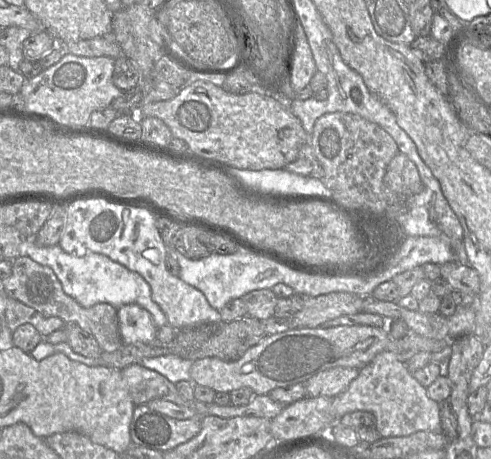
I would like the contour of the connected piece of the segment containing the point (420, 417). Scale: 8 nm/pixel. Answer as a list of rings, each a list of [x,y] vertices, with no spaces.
[[[382,351],[359,370],[346,390],[333,398],[331,416],[334,424],[347,413],[369,411],[375,416],[374,427],[381,437],[401,437],[418,431],[442,432],[440,405],[429,398],[426,388],[412,376],[398,355]]]

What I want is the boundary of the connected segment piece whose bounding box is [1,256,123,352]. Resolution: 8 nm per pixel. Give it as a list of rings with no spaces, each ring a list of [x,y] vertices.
[[[20,256],[12,260],[12,273],[1,282],[1,292],[5,297],[14,298],[43,316],[58,317],[66,324],[78,325],[94,336],[102,352],[114,352],[123,345],[118,327],[118,308],[108,303],[98,303],[89,308],[82,307],[64,292],[50,267],[41,265],[28,256]]]

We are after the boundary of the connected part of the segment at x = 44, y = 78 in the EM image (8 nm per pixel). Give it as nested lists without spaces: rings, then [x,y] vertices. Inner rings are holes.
[[[66,53],[56,64],[32,79],[26,79],[20,90],[25,109],[20,113],[44,116],[69,129],[88,126],[94,111],[106,109],[123,93],[112,81],[114,67],[115,59],[112,57],[82,57]]]

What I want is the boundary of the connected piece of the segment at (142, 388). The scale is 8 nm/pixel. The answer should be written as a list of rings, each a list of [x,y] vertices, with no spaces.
[[[132,364],[121,372],[135,406],[147,404],[153,399],[161,399],[179,406],[193,408],[199,416],[208,415],[208,404],[198,400],[185,400],[179,394],[175,384],[154,370],[141,364]]]

